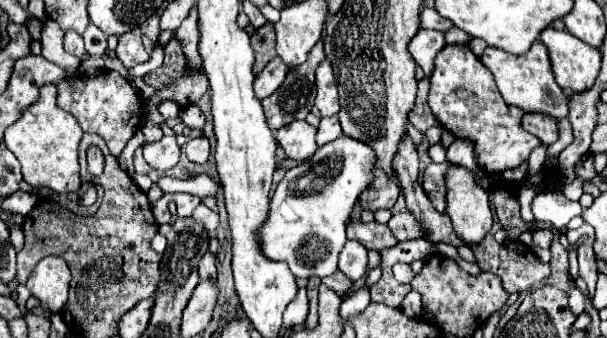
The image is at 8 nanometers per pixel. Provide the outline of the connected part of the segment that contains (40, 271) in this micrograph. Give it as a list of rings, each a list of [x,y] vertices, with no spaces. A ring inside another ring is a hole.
[[[43,257],[25,285],[33,297],[51,309],[51,313],[59,313],[67,303],[69,281],[71,273],[61,257]]]

